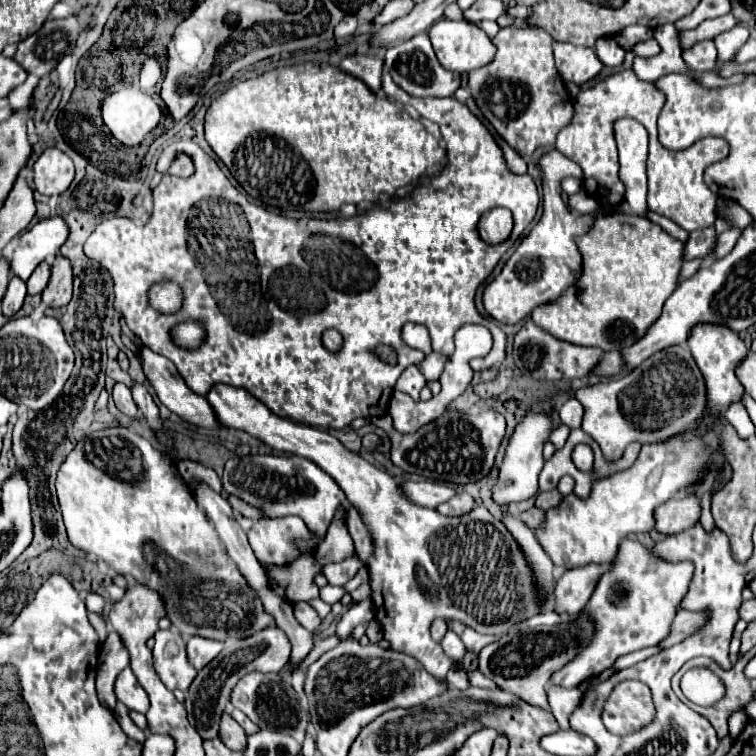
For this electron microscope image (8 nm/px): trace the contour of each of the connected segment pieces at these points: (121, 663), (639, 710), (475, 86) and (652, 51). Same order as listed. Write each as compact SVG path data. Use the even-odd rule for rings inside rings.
M109 632L107 640L102 645L98 656L96 670L96 692L103 706L115 708L117 698L113 692L113 684L119 672L129 664L129 652L125 650L117 632Z
M621 682L605 702L603 724L613 734L631 734L653 720L651 690L643 682Z
M501 28L493 38L497 46L495 60L489 66L469 72L469 90L483 116L493 124L499 136L521 156L533 154L541 144L555 144L557 132L573 118L573 102L553 60L553 38L541 28Z
M651 38L644 42L639 42L633 46L633 54L635 54L635 56L652 57L660 52L661 47L655 38Z

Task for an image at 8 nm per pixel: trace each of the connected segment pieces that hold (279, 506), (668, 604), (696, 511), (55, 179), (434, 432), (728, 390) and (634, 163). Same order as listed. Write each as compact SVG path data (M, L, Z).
M235 456L225 464L223 488L227 494L233 494L249 506L257 508L263 518L303 518L311 538L295 540L295 546L301 554L317 552L319 544L325 540L337 506L345 502L345 494L337 482L311 460L301 456Z
M625 538L619 544L611 570L599 578L597 588L583 610L591 624L595 624L593 638L587 642L581 654L573 658L573 662L567 662L561 670L553 674L551 684L563 688L577 688L583 680L599 676L609 666L613 666L619 656L647 646L655 646L659 640L663 640L669 632L673 616L677 614L677 604L687 592L691 576L691 562L661 562L643 544Z
M689 494L687 498L671 498L655 510L655 532L659 534L677 534L693 526L701 516L699 496Z
M47 148L33 166L35 190L47 196L65 192L73 176L75 176L73 160L59 148Z
M447 410L441 418L425 424L413 434L397 434L389 414L373 418L371 424L381 428L391 442L391 462L409 474L419 474L431 480L443 480L449 484L477 482L489 474L499 444L505 436L505 418L495 410L483 410L481 414L463 414Z
M697 324L689 338L687 338L689 350L699 366L699 370L705 376L705 384L707 384L707 400L709 400L709 414L721 414L731 402L739 402L741 394L743 394L743 386L739 384L737 376L735 376L735 368L737 364L745 358L747 354L747 346L745 342L739 338L737 332L729 330L727 326L717 326L717 324Z
M635 120L615 122L615 140L619 150L619 178L625 184L621 212L645 216L647 210L647 176L645 160L648 155L648 132Z

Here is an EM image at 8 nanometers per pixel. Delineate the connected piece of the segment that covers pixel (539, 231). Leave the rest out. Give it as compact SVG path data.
M553 150L541 158L541 170L543 170L543 216L539 224L523 238L513 256L505 262L501 274L495 276L483 290L483 306L487 314L493 316L497 322L515 324L523 320L527 314L531 314L535 306L555 300L571 282L579 278L581 256L577 252L573 238L585 234L591 228L593 218L599 214L599 210L595 210L593 214L575 216L569 212L567 204L559 196L561 180L565 176L583 178L583 170L578 164Z

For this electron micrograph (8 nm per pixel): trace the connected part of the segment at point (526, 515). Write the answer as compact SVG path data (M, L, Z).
M533 507L521 514L521 520L529 528L537 528L545 521L545 512L537 507Z

